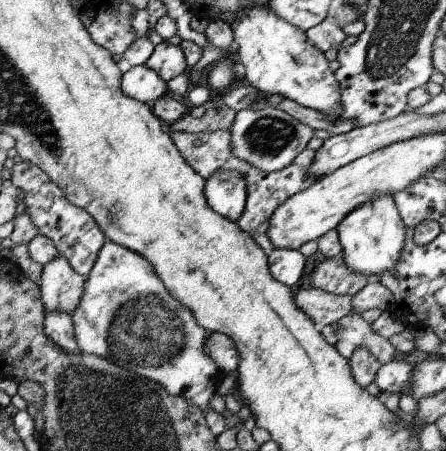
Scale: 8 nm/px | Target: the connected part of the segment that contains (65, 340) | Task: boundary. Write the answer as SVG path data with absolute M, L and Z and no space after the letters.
M45 313L44 317L44 334L56 347L60 347L64 353L74 353L80 355L76 339L74 339L74 331L72 321L66 313Z

